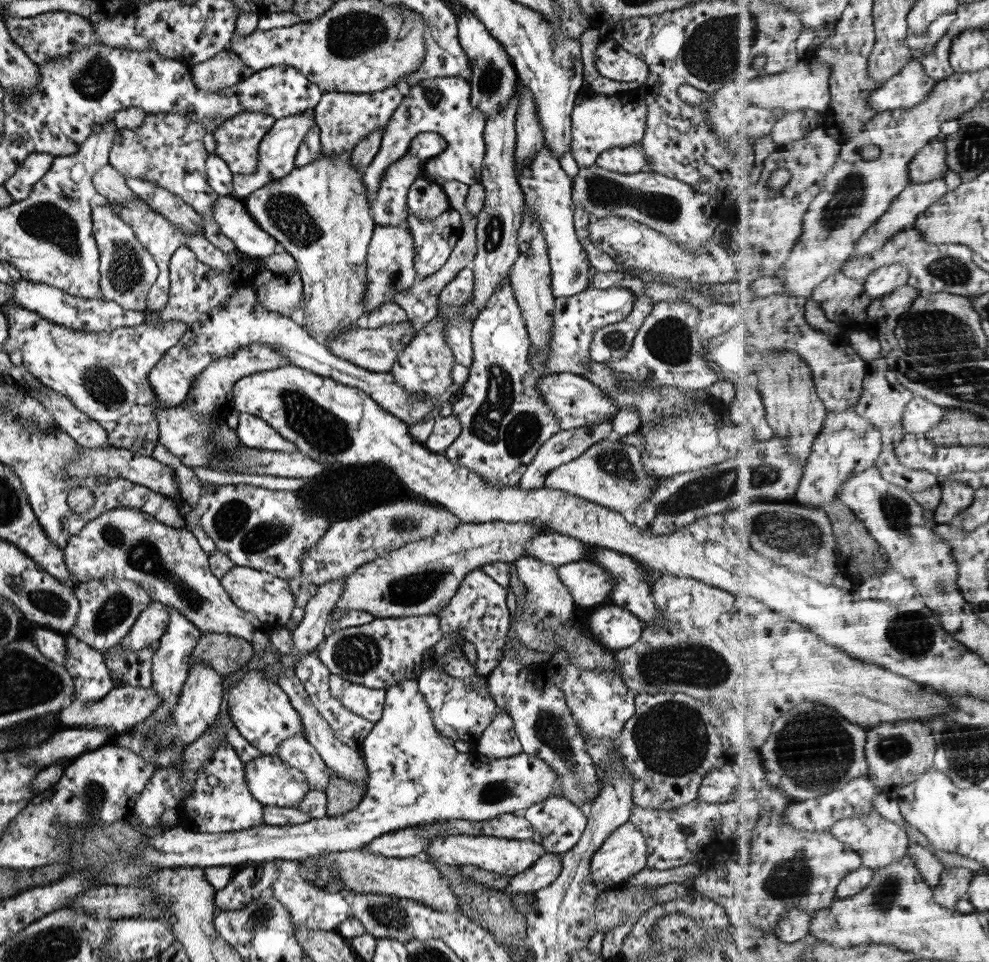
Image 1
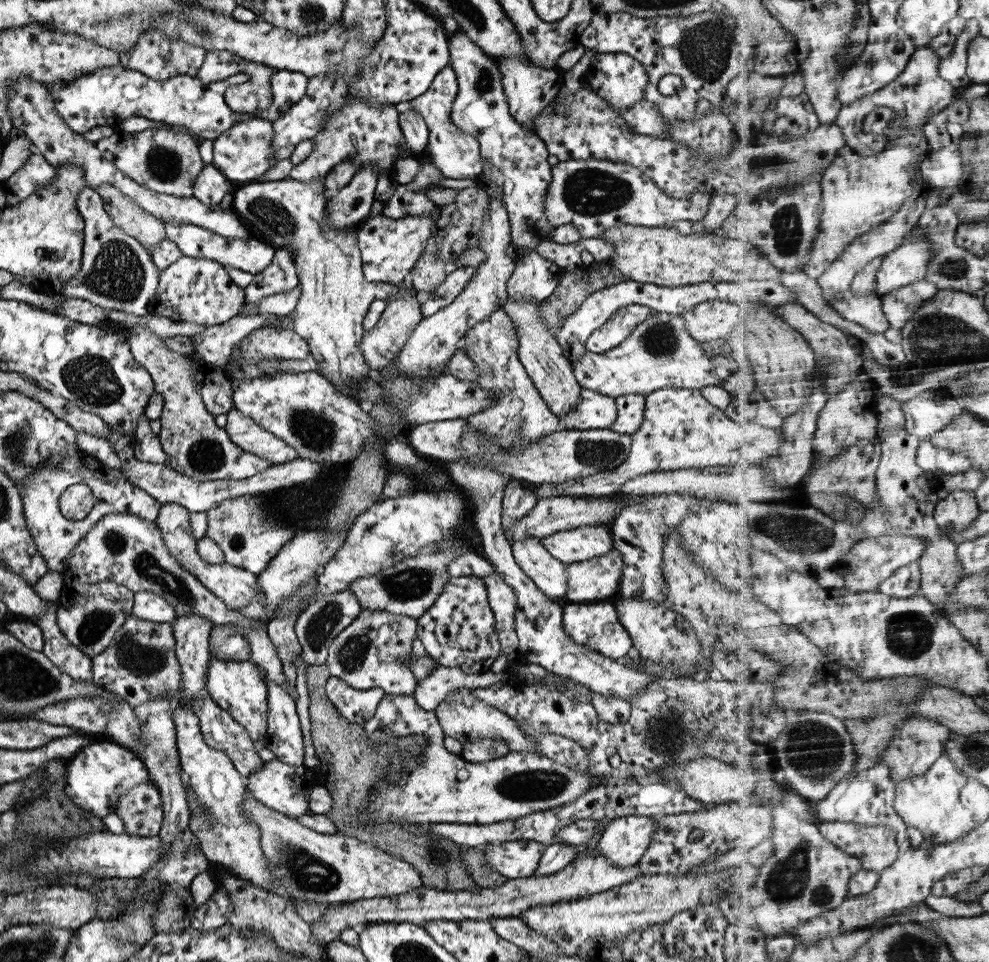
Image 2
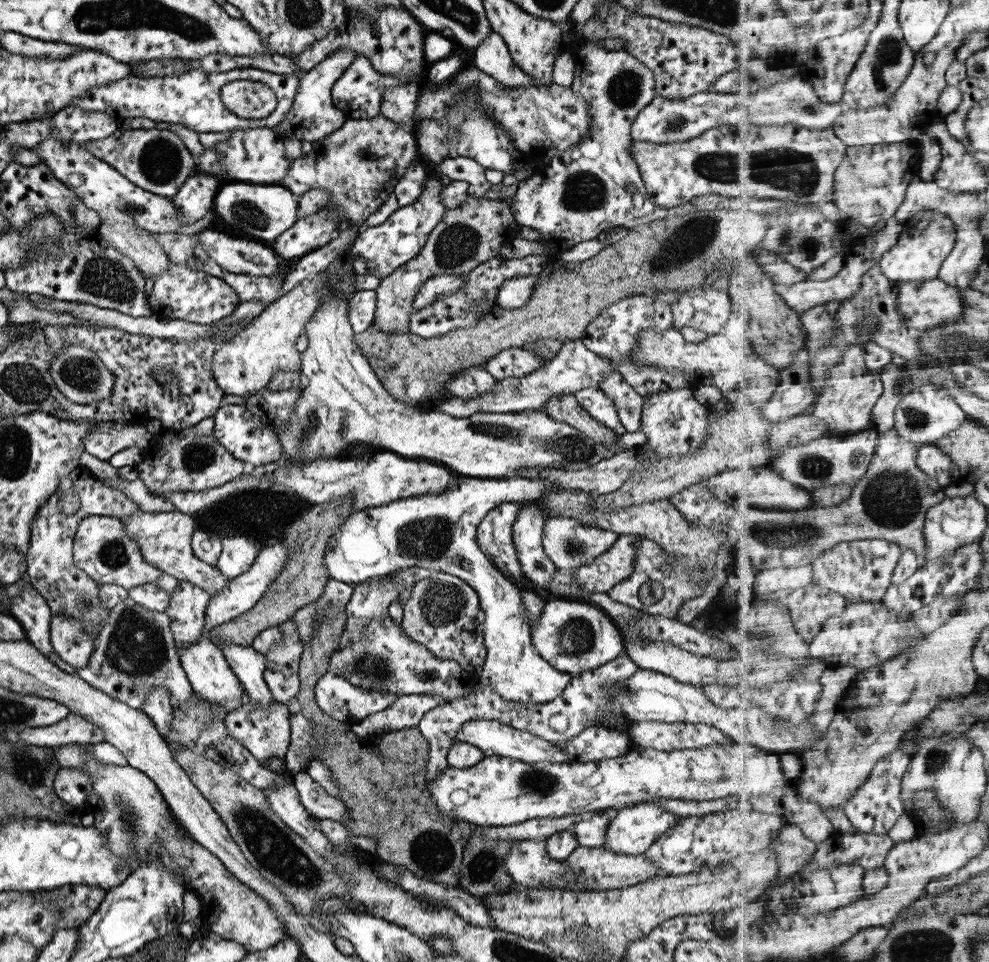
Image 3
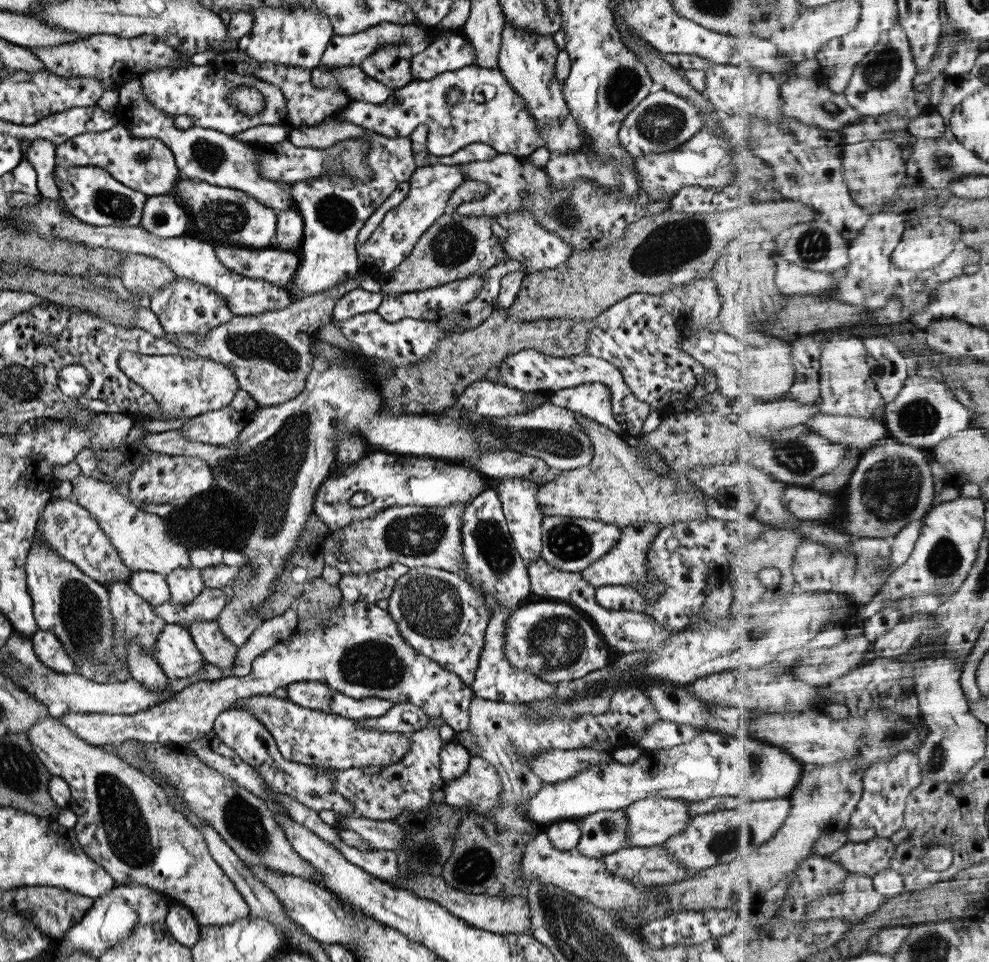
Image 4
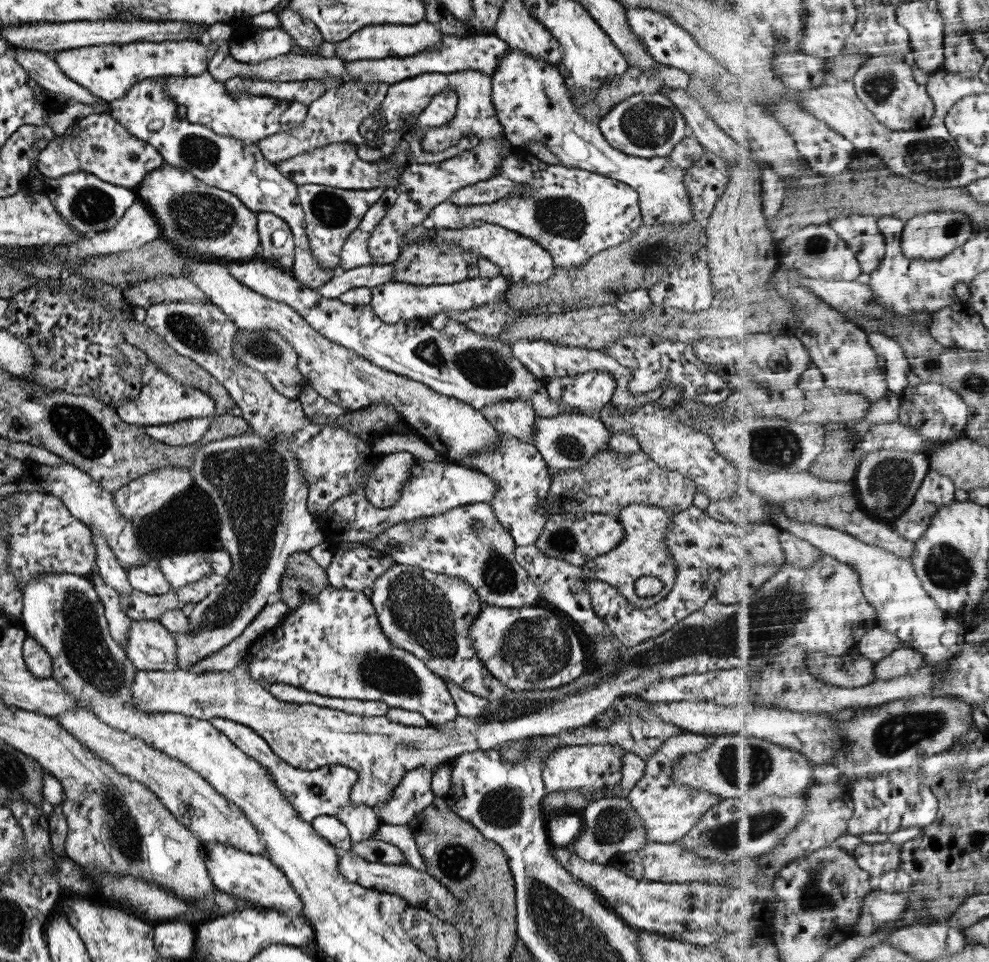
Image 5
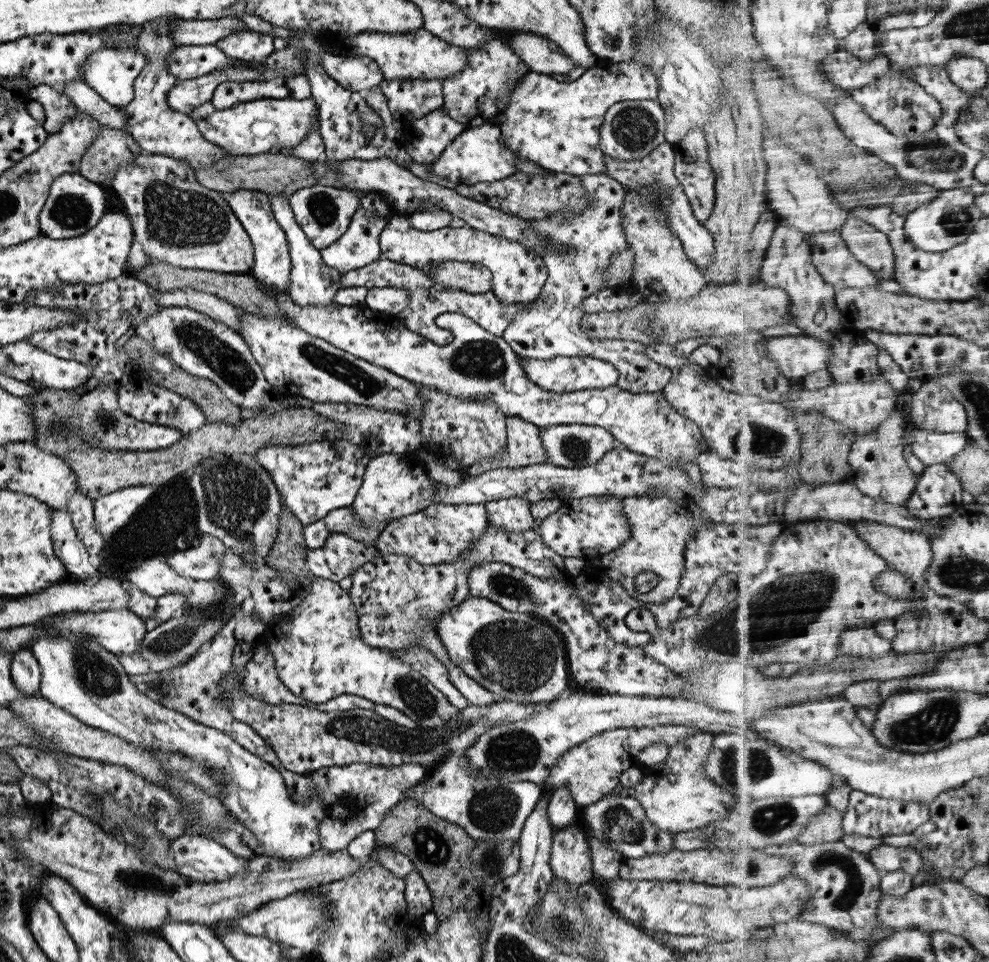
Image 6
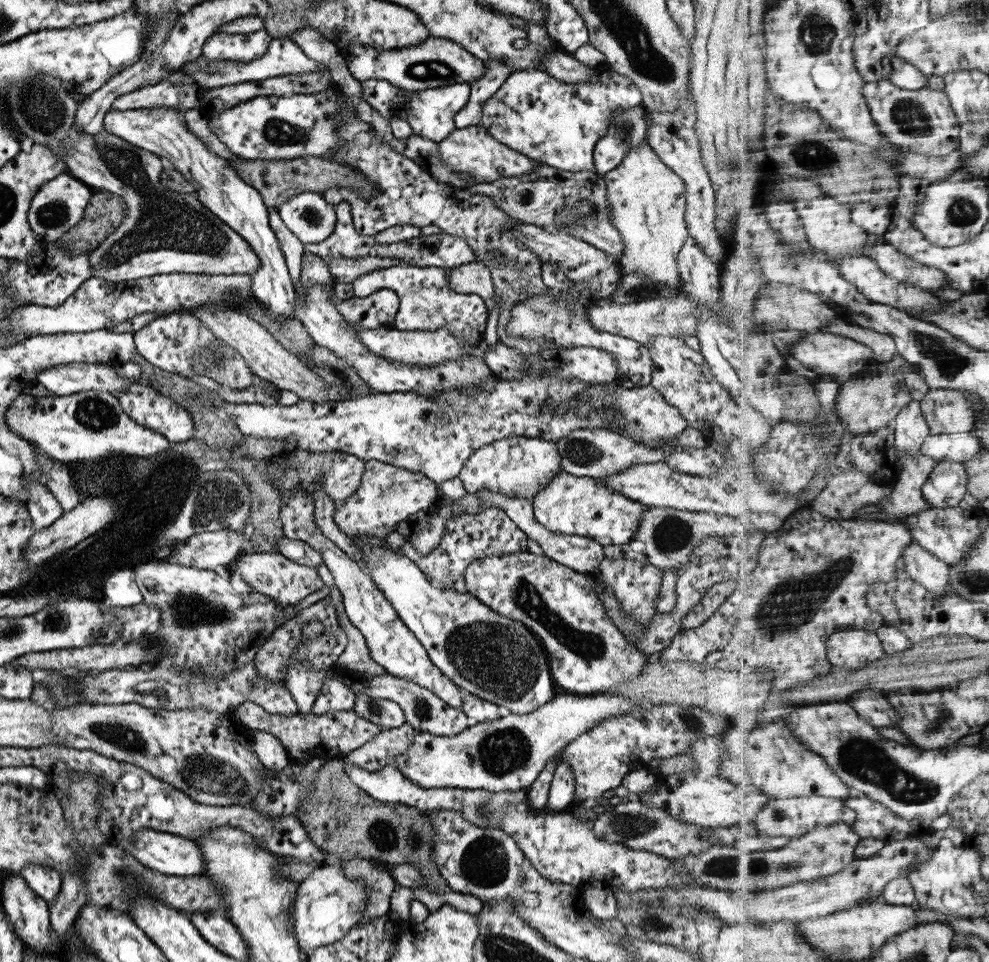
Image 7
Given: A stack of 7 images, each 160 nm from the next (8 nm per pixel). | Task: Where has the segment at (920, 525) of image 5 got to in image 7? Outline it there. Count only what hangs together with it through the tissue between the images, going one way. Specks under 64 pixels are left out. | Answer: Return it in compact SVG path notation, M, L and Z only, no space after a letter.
M941 461L929 474L922 492L932 508L958 507L967 494L969 477L964 463Z

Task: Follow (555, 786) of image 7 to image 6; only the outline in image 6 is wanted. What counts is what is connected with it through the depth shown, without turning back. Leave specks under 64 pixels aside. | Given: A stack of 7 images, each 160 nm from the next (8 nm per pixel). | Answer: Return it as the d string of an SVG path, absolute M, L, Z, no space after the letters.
M564 788L555 789L546 806L546 818L552 829L574 825L580 817L580 807Z

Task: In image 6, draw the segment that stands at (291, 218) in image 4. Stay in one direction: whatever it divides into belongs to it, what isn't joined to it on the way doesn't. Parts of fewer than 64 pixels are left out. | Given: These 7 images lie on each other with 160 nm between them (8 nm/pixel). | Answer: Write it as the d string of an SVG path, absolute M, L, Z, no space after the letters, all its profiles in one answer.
M239 189L230 193L222 193L222 197L250 238L254 250L254 261L253 268L250 269L248 274L255 279L258 287L264 289L264 291L273 290L273 293L288 293L290 278L288 242L278 222L275 222L267 196L256 190Z

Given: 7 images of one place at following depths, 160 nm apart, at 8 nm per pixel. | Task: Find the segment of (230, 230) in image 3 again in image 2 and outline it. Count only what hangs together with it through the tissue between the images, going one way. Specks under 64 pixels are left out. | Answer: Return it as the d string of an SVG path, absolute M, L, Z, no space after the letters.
M288 176L277 181L258 181L240 184L233 192L230 201L232 209L240 221L249 230L251 238L272 247L287 247L294 254L294 266L300 283L300 296L289 319L287 329L305 340L309 356L314 360L315 370L336 387L343 396L357 399L354 390L349 387L370 376L373 370L365 364L359 343L363 335L362 321L373 300L385 302L395 298L399 288L393 285L372 285L363 277L363 264L356 243L355 225L334 228L326 224L324 206L324 181L315 178L312 182L298 182Z

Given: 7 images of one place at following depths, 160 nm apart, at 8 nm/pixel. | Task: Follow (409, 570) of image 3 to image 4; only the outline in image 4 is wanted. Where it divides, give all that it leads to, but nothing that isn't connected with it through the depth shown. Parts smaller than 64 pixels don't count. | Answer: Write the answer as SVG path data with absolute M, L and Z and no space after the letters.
M391 564L366 573L340 574L336 587L345 602L363 601L375 605L377 600L391 594L395 581L407 569L403 564Z

